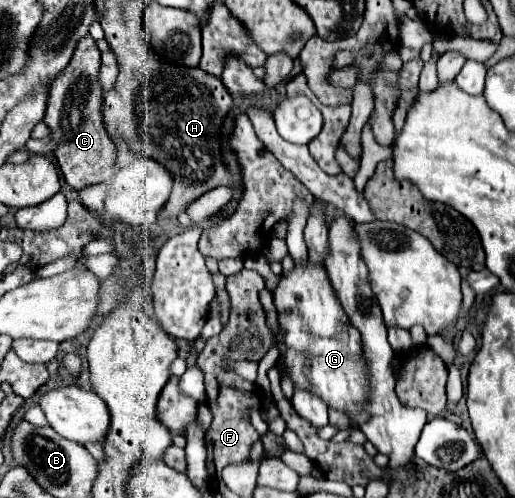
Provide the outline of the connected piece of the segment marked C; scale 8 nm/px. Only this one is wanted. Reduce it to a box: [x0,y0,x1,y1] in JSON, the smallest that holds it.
[44,35,116,191]

